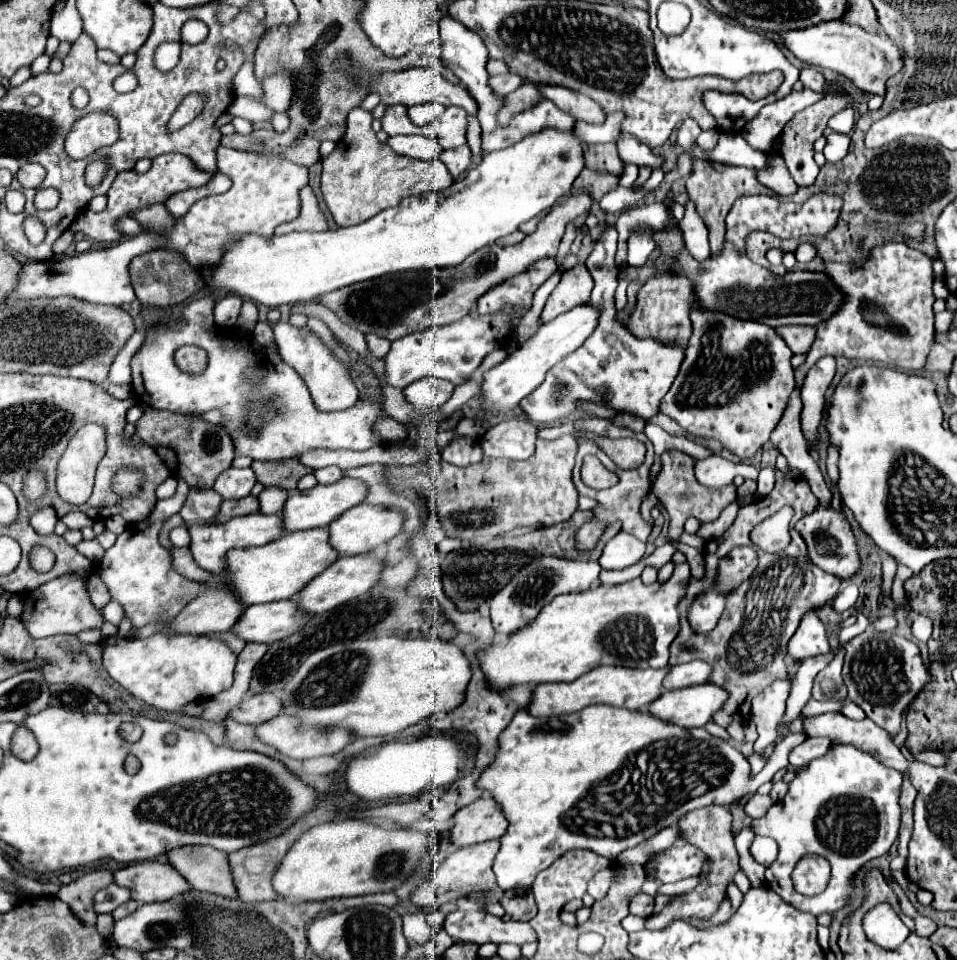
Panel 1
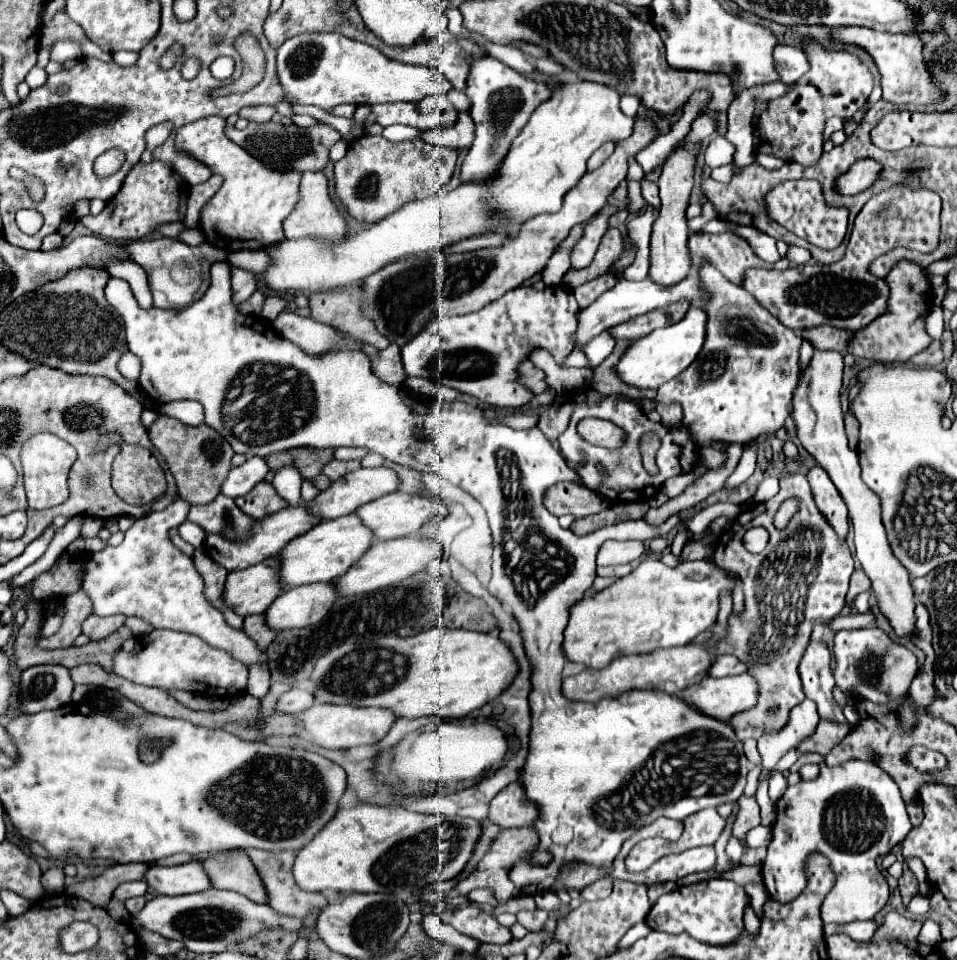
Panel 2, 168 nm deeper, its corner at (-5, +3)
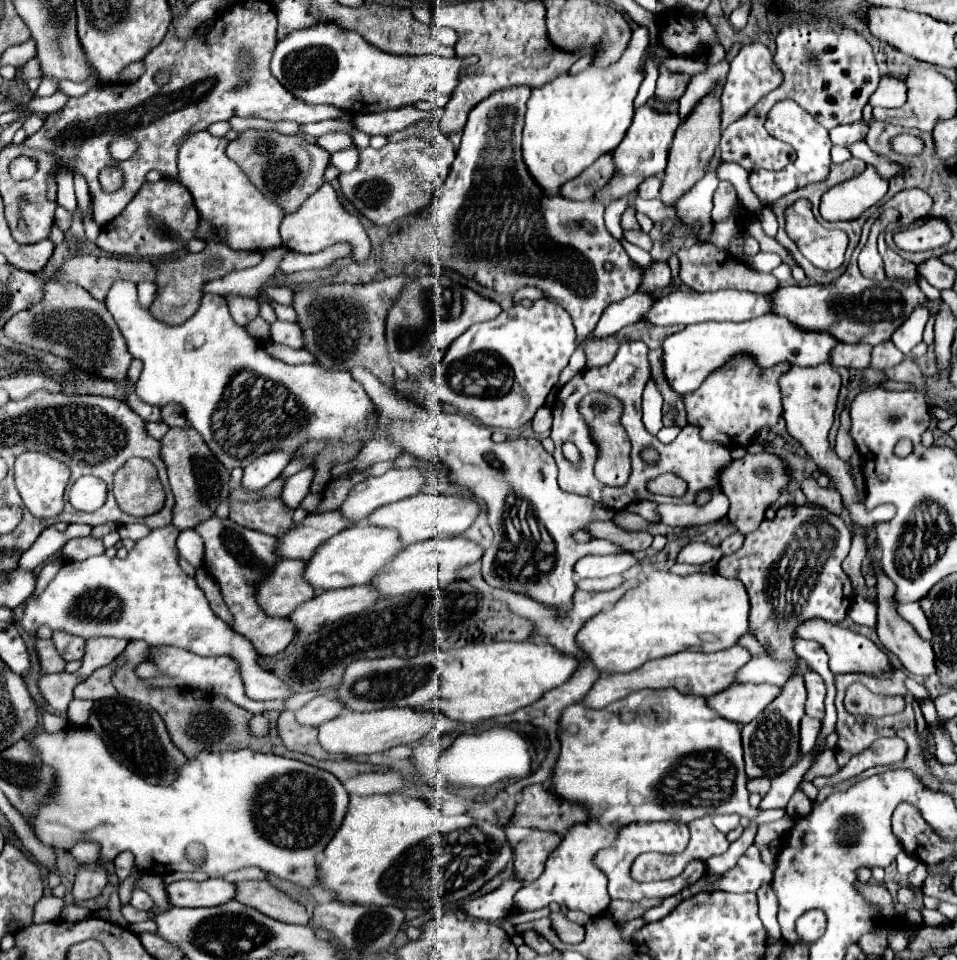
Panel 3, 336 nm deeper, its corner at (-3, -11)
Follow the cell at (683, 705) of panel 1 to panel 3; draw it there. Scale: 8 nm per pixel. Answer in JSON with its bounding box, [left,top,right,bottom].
[707,684,779,726]

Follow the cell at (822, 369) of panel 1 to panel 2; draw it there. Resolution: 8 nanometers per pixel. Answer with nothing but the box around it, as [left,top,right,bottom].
[793,350,917,638]

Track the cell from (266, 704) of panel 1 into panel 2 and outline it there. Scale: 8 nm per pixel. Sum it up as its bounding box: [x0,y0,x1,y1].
[277,690,315,714]

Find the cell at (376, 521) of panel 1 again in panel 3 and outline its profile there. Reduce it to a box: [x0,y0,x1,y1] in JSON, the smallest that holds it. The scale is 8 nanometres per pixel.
[367,494,479,546]

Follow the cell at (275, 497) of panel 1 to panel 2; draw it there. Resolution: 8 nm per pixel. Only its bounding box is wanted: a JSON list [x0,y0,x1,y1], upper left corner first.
[273,466,303,506]

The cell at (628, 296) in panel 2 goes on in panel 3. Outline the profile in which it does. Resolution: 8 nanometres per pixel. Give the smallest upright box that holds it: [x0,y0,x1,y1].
[643,290,769,326]

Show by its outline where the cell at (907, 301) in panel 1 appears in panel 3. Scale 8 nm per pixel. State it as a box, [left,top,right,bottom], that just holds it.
[871,340,907,370]

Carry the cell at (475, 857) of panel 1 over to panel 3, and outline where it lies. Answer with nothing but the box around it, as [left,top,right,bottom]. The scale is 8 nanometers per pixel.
[513,832,561,882]

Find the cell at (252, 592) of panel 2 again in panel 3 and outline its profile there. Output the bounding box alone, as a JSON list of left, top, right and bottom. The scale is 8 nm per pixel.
[255,560,315,618]

